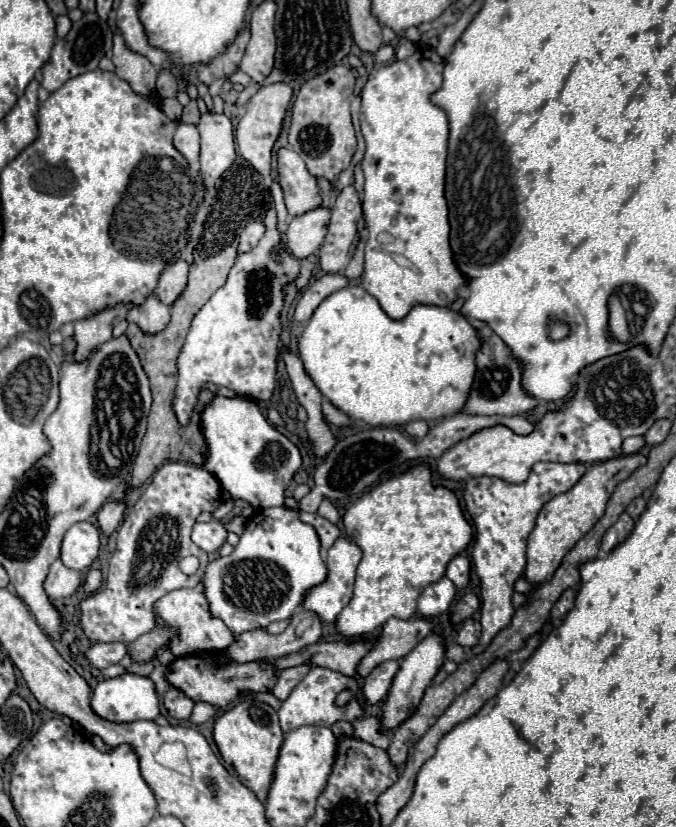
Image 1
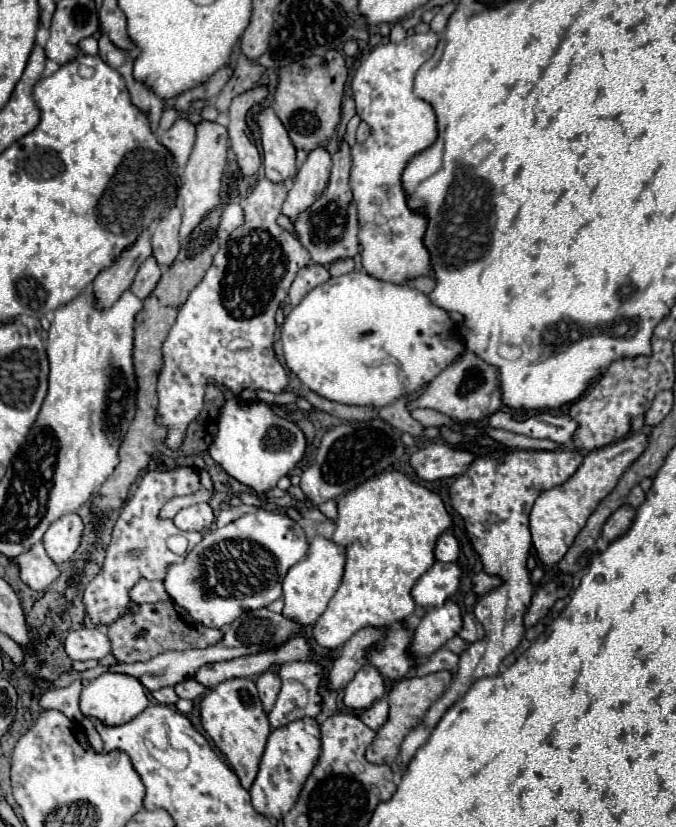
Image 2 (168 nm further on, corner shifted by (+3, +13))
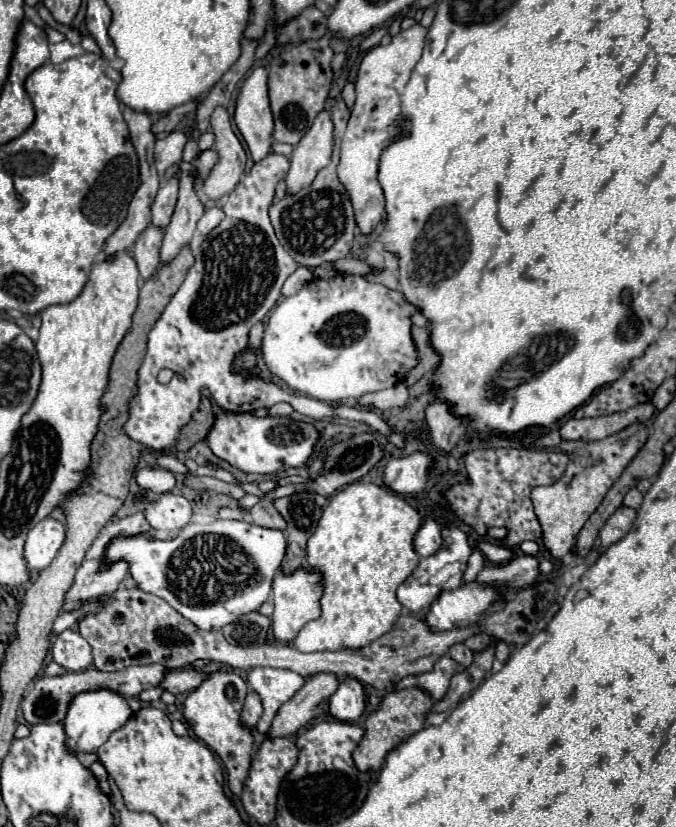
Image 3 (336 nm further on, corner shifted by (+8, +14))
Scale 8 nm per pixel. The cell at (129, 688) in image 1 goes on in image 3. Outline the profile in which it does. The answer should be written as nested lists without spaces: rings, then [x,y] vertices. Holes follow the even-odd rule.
[[[100,688],[100,690],[92,690],[92,692],[80,692],[74,696],[74,700],[70,702],[66,720],[64,720],[64,730],[66,730],[66,738],[68,738],[68,748],[72,752],[94,752],[96,748],[100,748],[108,736],[118,730],[120,726],[124,726],[124,722],[128,718],[132,718],[132,708],[128,706],[128,700],[114,690],[108,688]]]

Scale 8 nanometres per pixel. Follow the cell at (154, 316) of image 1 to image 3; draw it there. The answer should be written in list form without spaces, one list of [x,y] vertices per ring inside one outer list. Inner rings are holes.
[[[150,226],[148,230],[144,230],[144,234],[140,234],[140,238],[136,240],[134,248],[132,248],[132,256],[138,264],[140,276],[144,280],[148,280],[154,270],[160,266],[160,244],[162,244],[162,230],[156,226]]]

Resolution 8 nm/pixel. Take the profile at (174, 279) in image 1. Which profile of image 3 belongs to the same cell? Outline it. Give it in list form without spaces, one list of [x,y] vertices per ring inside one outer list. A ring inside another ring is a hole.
[[[170,178],[166,186],[162,186],[152,204],[152,224],[164,230],[170,224],[178,200],[178,178]]]

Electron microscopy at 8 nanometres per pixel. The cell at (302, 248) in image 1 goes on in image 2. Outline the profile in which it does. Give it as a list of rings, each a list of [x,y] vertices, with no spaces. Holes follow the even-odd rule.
[[[315,147],[309,151],[305,163],[299,167],[293,185],[283,203],[283,215],[295,219],[301,211],[305,211],[327,187],[331,169],[331,155],[325,147]]]

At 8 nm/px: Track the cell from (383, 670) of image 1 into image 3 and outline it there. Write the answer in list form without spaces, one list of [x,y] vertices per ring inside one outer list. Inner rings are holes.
[[[352,676],[344,678],[334,696],[330,698],[330,714],[342,722],[358,722],[360,716],[364,714],[364,708],[366,708],[364,686]]]

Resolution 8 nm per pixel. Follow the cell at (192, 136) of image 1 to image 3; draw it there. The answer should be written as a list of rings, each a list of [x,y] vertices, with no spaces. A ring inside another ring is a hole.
[[[170,132],[166,138],[156,142],[156,150],[154,150],[154,160],[156,160],[156,170],[162,176],[170,166],[178,164],[182,160],[182,152],[184,146],[188,142],[188,136],[184,132]]]

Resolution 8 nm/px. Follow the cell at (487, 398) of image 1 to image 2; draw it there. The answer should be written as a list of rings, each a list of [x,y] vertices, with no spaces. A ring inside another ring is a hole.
[[[465,351],[463,359],[449,365],[445,371],[441,371],[429,383],[427,391],[417,401],[407,405],[409,411],[417,409],[417,407],[439,411],[457,423],[479,423],[503,407],[501,405],[501,389],[499,389],[499,371],[495,367],[483,363],[471,351]]]

